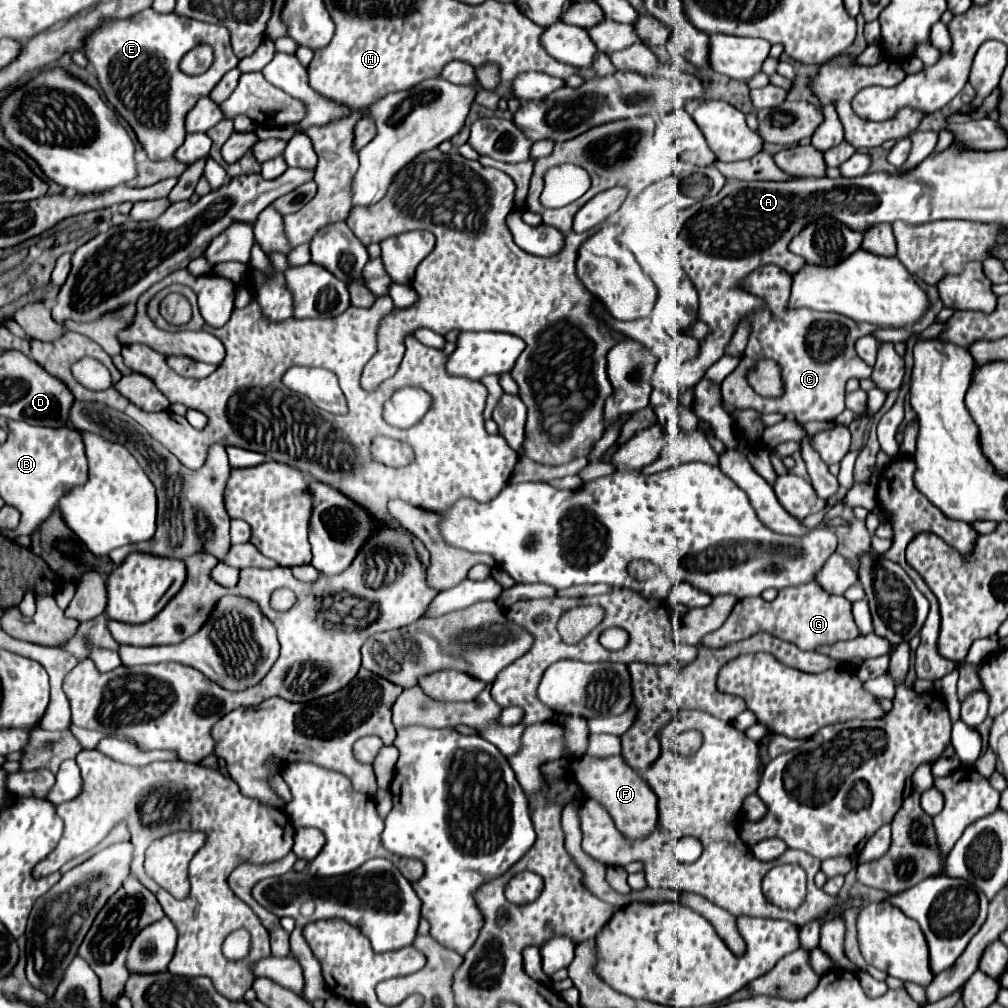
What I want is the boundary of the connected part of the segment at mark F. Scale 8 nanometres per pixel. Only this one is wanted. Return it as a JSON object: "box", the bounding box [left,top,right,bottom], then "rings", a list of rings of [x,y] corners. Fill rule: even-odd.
{"box":[572,756,658,840],"rings":[[[582,756],[572,764],[572,774],[582,786],[582,790],[598,800],[612,816],[616,828],[628,840],[640,840],[650,836],[658,826],[658,796],[652,794],[652,788],[624,762],[622,756],[610,758],[592,758]]]}

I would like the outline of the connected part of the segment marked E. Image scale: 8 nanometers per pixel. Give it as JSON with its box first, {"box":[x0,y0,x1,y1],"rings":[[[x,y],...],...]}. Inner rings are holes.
{"box":[86,10,238,160],"rings":[[[142,10],[140,14],[136,14],[128,20],[114,20],[110,24],[102,26],[100,30],[94,30],[94,34],[90,34],[86,38],[86,56],[96,70],[96,76],[100,80],[100,86],[106,92],[106,98],[118,110],[118,114],[124,116],[124,120],[128,124],[132,124],[136,136],[150,160],[166,160],[166,158],[174,156],[174,150],[178,150],[178,146],[182,146],[184,136],[186,136],[186,132],[184,132],[186,114],[194,108],[194,104],[200,98],[210,94],[210,90],[220,82],[220,78],[228,70],[238,66],[238,58],[230,50],[230,32],[226,32],[224,26],[204,24],[200,20],[184,18],[174,12],[158,14],[154,10]],[[202,42],[206,42],[214,48],[214,64],[210,66],[210,70],[200,76],[188,76],[188,74],[180,72],[178,62],[182,60],[182,56]]]}

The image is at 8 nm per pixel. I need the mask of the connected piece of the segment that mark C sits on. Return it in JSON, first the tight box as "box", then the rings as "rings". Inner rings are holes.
{"box":[722,266,878,422],"rings":[[[762,266],[754,270],[744,284],[746,290],[758,294],[766,300],[764,308],[748,314],[752,322],[752,334],[742,360],[734,372],[730,372],[722,382],[722,398],[730,408],[754,408],[758,412],[780,412],[784,416],[796,418],[798,422],[828,420],[834,422],[838,414],[844,412],[844,386],[850,378],[870,378],[872,366],[862,362],[854,352],[854,342],[878,330],[878,326],[850,322],[842,314],[818,314],[808,308],[788,310],[786,302],[790,296],[790,274],[778,266]],[[760,360],[774,360],[782,370],[784,394],[780,398],[760,398],[750,382],[748,372]]]}

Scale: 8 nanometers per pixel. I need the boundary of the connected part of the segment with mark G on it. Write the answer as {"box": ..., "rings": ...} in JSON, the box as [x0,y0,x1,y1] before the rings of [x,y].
{"box":[700,582,858,650],"rings":[[[810,582],[804,586],[780,590],[776,600],[772,602],[766,602],[762,598],[738,600],[728,620],[718,630],[706,634],[700,640],[700,646],[710,646],[714,650],[728,646],[728,642],[746,640],[758,632],[774,634],[780,640],[796,644],[800,650],[816,650],[818,646],[830,646],[834,642],[852,640],[858,636],[858,628],[852,618],[852,602],[844,596],[828,594],[826,590],[822,590],[822,586],[818,586],[818,582]]]}

